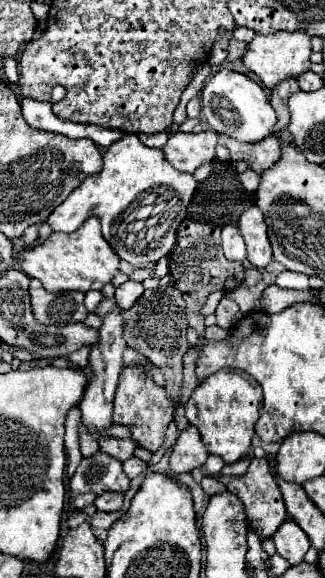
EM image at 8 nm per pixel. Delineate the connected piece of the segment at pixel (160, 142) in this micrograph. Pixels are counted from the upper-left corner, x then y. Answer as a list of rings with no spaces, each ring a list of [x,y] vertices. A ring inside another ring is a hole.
[[[167,131],[165,133],[157,133],[157,135],[146,135],[145,133],[138,134],[139,141],[147,147],[153,147],[153,149],[161,149],[167,141]]]

